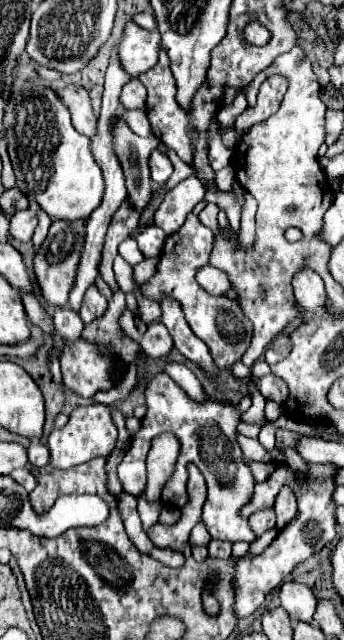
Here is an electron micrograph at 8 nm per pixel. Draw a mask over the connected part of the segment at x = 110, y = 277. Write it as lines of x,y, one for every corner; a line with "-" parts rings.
124,201
122,207
120,207
120,211
116,211
116,215
114,215
114,219
112,219
112,225
108,227
100,275
102,275
102,279
110,285
112,291
118,289
116,275
114,275
114,271
112,271
114,257
118,255
118,245
120,245
124,239
130,239
130,237
132,237
132,233
138,229
138,223
140,223
140,213
138,213
138,211
132,211
132,207
128,207
128,203

